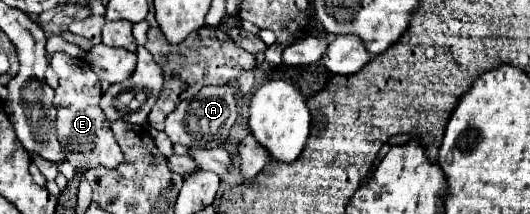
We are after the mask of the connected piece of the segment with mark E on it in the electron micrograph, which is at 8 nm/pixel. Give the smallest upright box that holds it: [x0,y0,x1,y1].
[51,52,123,172]

